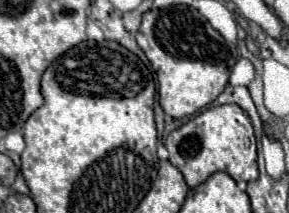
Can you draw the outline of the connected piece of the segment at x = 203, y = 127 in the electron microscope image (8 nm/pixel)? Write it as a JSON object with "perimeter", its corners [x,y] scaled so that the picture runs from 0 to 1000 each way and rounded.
{"perimeter":[[[772,488],[737,498],[682,545],[668,545],[647,582],[599,610],[578,657],[571,695],[585,704],[585,761],[606,770],[647,873],[675,883],[682,864],[709,854],[744,808],[785,808],[813,854],[848,845],[889,845],[889,685],[882,685],[882,629],[862,545],[820,498],[820,488]]]}

